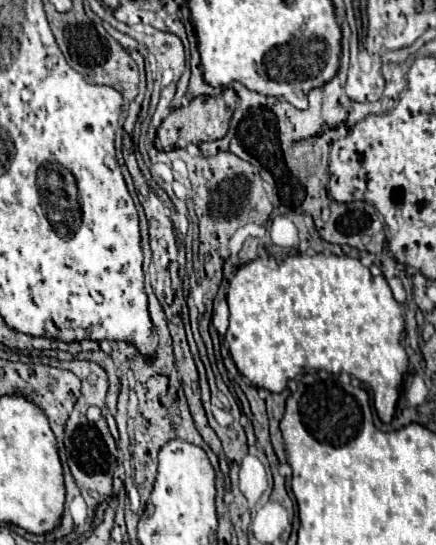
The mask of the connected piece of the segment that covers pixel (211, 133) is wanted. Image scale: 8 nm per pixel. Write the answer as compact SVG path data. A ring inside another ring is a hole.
M197 96L187 106L173 110L157 128L154 146L160 151L185 148L189 144L201 144L207 140L219 140L227 134L231 122L231 110L223 96Z

